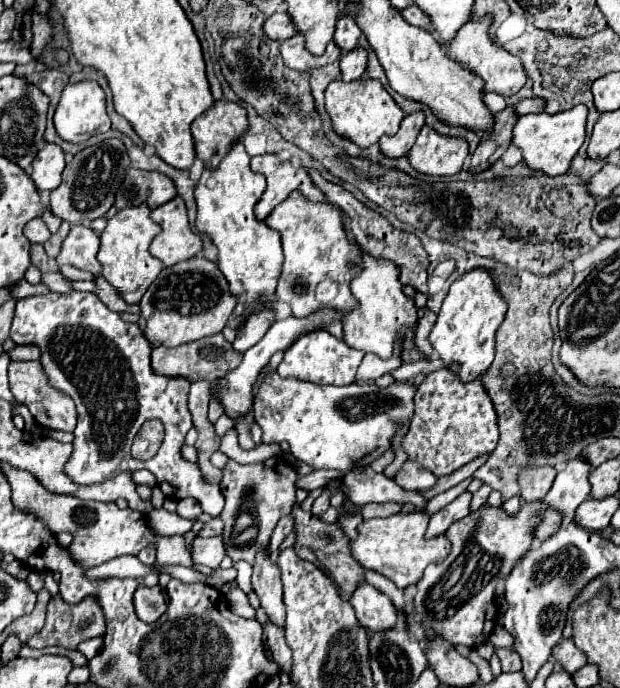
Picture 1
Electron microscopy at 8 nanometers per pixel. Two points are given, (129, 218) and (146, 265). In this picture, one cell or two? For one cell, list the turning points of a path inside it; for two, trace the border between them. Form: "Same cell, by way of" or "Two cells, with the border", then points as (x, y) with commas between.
Same cell, by way of (135, 261)

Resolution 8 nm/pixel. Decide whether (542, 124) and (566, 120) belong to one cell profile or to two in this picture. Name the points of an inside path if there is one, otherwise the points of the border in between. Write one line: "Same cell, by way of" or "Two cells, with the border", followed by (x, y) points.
Same cell, by way of (550, 123)

